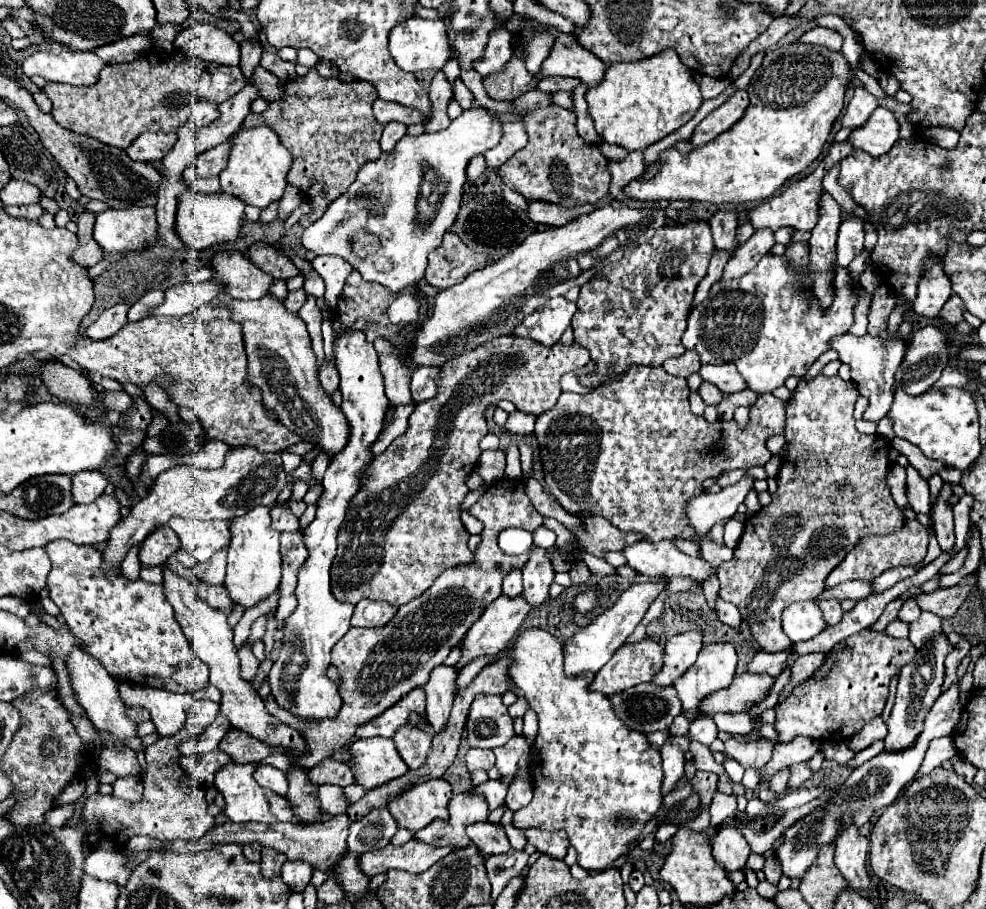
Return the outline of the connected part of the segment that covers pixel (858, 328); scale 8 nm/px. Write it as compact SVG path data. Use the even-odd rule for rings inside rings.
M861 287L857 291L859 291L859 307L855 307L855 327L851 327L851 335L865 335L871 295L867 295L867 291L863 291Z

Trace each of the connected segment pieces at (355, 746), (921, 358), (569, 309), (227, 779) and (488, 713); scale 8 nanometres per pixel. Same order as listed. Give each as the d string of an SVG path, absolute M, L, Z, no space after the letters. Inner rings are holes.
M385 737L353 741L349 745L347 765L351 767L355 781L367 791L409 771L405 761L399 757L393 741Z
M925 327L913 333L907 355L899 371L895 373L895 389L903 389L909 395L925 393L947 367L947 339L937 327Z
M565 297L549 299L541 311L527 315L527 319L515 327L513 335L529 337L543 345L555 345L561 339L563 331L569 327L575 313L577 303L571 303Z
M229 763L215 773L215 787L225 797L225 815L235 823L243 823L243 821L261 821L261 823L291 821L293 819L291 803L285 797L275 795L273 791L259 787L257 781L253 779L255 769L257 769L255 763L243 763L243 765Z
M477 695L467 717L467 741L471 747L495 749L513 737L513 719L499 695Z

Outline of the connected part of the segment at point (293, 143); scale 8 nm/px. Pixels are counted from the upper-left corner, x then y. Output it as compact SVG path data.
M315 69L299 77L295 83L283 85L285 95L281 101L273 101L267 111L251 113L243 125L267 123L279 133L281 143L293 155L287 181L311 199L313 213L305 215L299 225L305 229L321 217L327 205L343 195L355 181L359 167L381 155L379 139L383 125L373 117L373 101L377 99L375 87L365 81L341 81L337 77L321 77Z

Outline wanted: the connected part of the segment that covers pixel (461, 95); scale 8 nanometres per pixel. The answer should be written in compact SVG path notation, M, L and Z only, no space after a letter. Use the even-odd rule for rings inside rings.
M455 79L453 83L453 99L463 107L463 109L471 109L473 107L473 93L465 87L465 83L461 79Z

